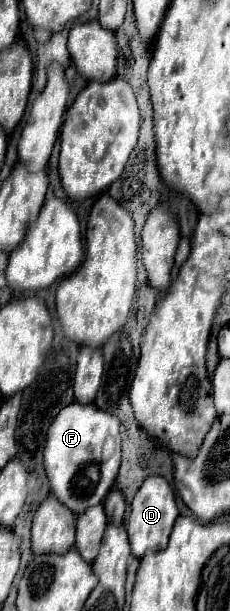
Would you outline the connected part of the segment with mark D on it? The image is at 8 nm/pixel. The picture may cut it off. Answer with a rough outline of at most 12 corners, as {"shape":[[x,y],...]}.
{"shape":[[148,477],[126,521],[132,555],[166,549],[180,511],[170,483]]}

